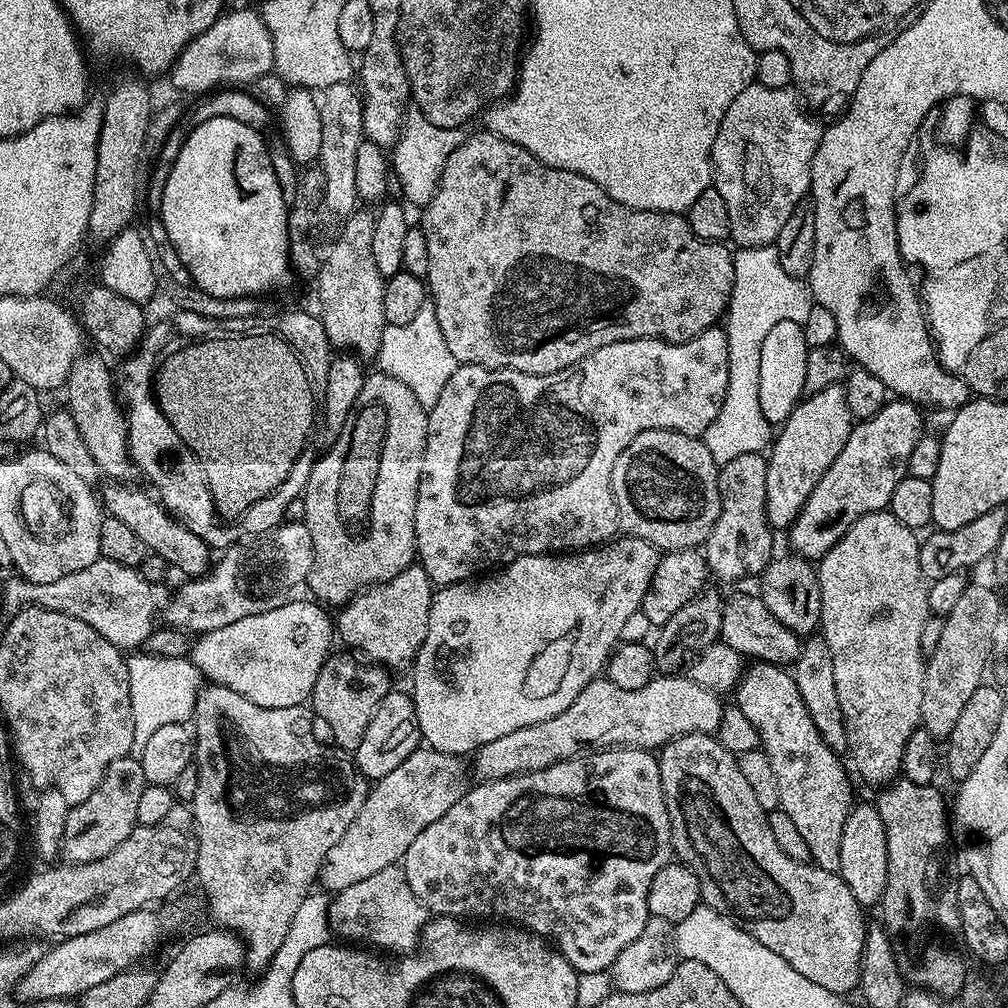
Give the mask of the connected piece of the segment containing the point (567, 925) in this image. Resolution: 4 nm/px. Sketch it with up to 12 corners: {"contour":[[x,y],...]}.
{"contour":[[659,759],[476,782],[402,867],[604,972],[673,859]]}

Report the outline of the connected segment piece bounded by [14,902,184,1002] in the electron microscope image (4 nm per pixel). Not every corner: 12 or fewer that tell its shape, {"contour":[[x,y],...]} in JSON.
{"contour":[[173,902],[65,936],[15,995],[79,998],[184,924]]}

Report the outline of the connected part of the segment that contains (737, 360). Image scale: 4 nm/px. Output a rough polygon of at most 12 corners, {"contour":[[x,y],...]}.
{"contour":[[773,245],[740,248],[728,303],[730,382],[702,437],[717,466],[763,453],[762,342],[804,325],[807,283]]}

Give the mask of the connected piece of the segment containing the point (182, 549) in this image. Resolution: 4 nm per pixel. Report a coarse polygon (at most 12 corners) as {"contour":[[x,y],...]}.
{"contour":[[110,482],[105,513],[183,577],[209,571],[207,542],[151,493]]}

